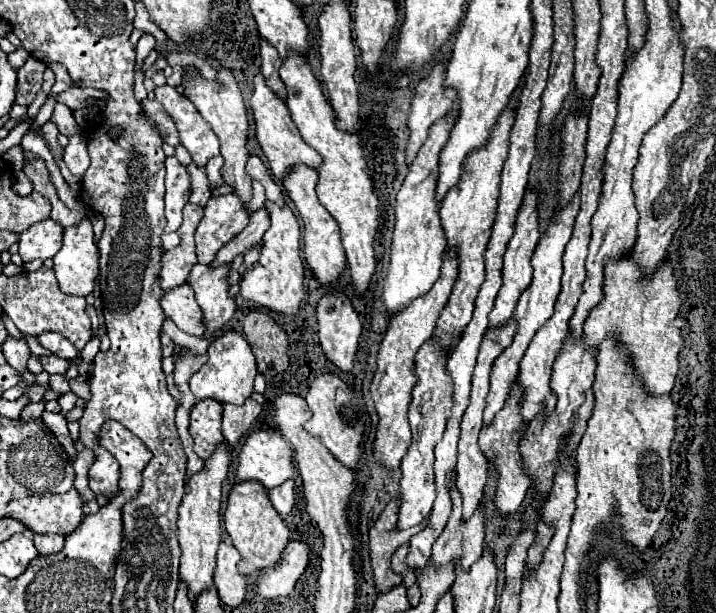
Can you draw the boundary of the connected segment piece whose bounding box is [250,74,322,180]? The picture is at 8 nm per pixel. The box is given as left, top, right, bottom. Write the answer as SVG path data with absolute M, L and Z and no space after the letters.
M256 74L256 78L254 78L254 96L252 96L252 102L250 104L252 104L252 110L254 110L254 118L256 118L256 138L258 138L262 150L264 150L264 154L268 158L268 164L272 168L272 174L278 180L284 180L286 174L294 166L298 166L298 164L306 164L306 166L310 166L314 170L322 164L322 156L312 146L308 146L302 140L302 136L300 136L300 132L298 132L292 116L290 116L290 110L264 84L262 74Z

